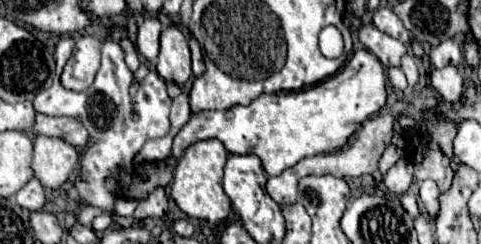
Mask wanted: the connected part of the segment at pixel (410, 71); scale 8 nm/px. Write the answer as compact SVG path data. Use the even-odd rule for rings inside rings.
M407 53L407 55L403 57L403 61L401 61L401 69L403 69L409 85L415 85L419 73L417 73L417 65L415 65L415 61L413 61L413 57L411 57L409 53Z

